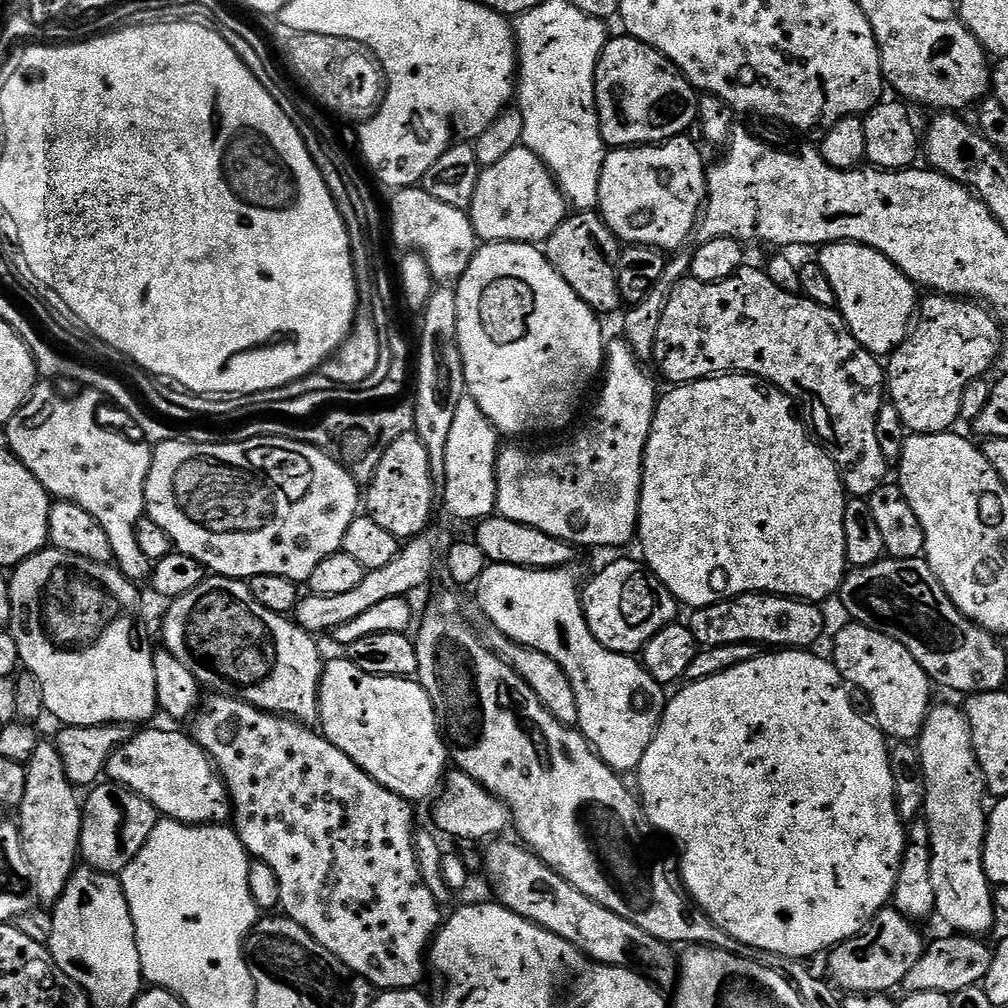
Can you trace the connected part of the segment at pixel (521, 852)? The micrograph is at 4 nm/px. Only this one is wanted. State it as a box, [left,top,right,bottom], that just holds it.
[482,838,678,990]

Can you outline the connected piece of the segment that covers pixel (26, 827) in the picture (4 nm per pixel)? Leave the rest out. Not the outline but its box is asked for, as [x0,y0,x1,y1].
[18,742,82,905]

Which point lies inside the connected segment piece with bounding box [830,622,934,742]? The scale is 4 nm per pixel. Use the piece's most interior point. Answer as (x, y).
(898, 688)

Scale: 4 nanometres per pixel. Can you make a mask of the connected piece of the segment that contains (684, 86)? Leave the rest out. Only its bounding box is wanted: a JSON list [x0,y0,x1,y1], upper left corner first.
[596,34,698,150]

